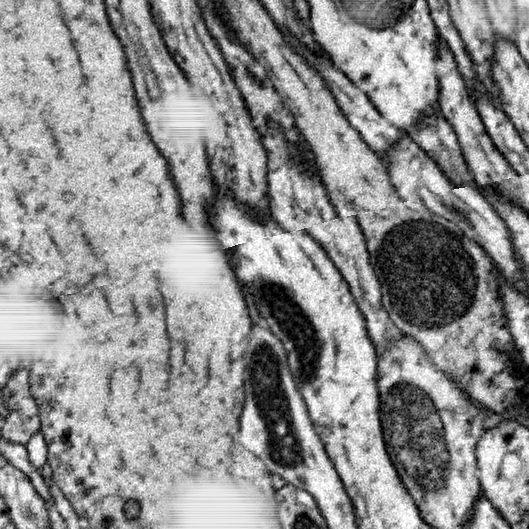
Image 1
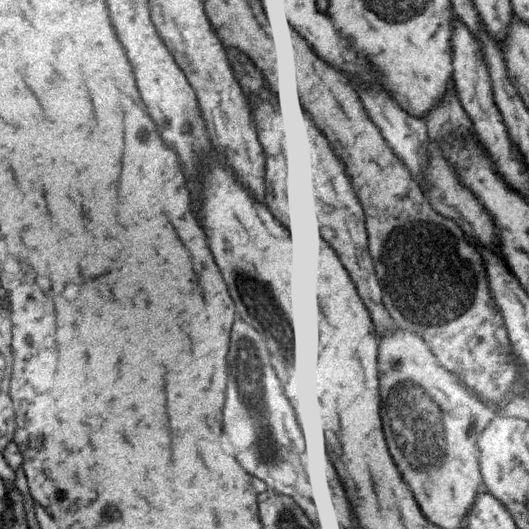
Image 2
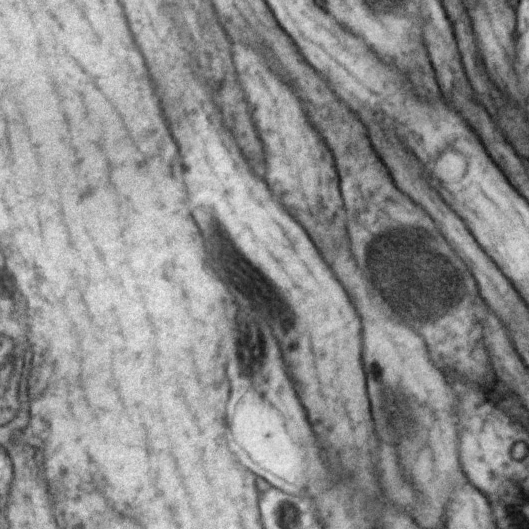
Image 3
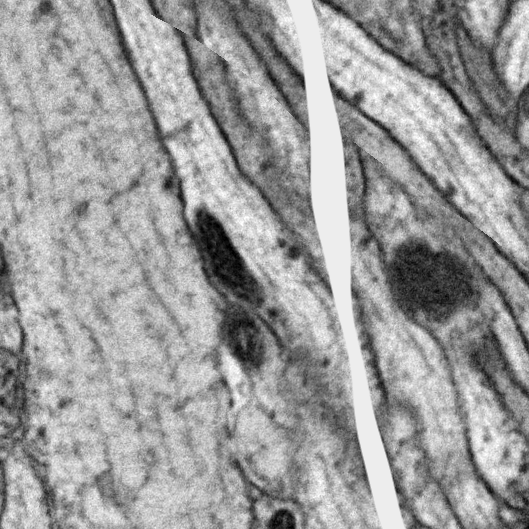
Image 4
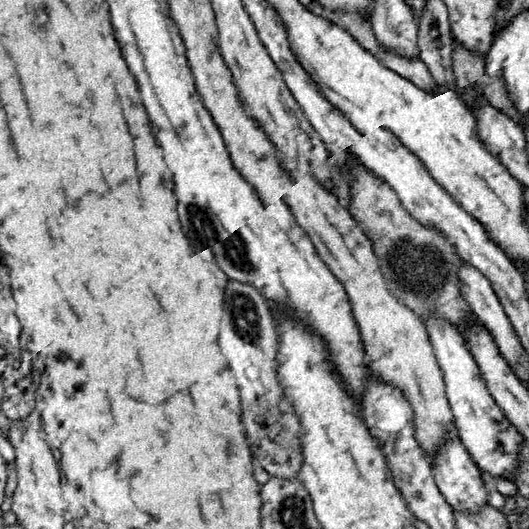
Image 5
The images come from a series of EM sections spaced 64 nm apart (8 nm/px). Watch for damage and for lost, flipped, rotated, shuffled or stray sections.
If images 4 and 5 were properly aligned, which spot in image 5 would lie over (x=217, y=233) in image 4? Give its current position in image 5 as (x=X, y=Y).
(x=208, y=228)

